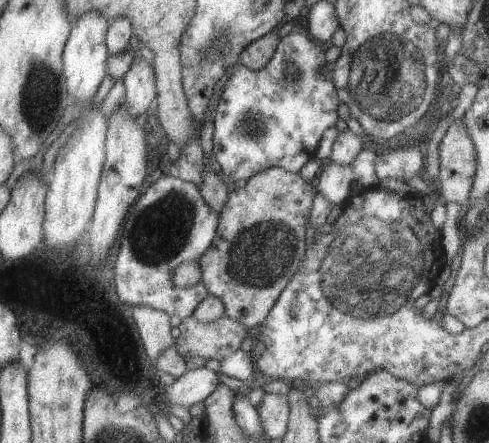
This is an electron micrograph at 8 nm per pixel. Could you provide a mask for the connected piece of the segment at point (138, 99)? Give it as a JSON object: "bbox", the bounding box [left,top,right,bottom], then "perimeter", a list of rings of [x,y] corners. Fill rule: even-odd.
{"bbox":[122,58,156,117],"perimeter":[[[138,58],[137,63],[133,60],[129,71],[123,75],[122,82],[125,86],[125,105],[123,105],[123,109],[131,117],[145,114],[149,102],[156,97],[151,64],[142,58]]]}

